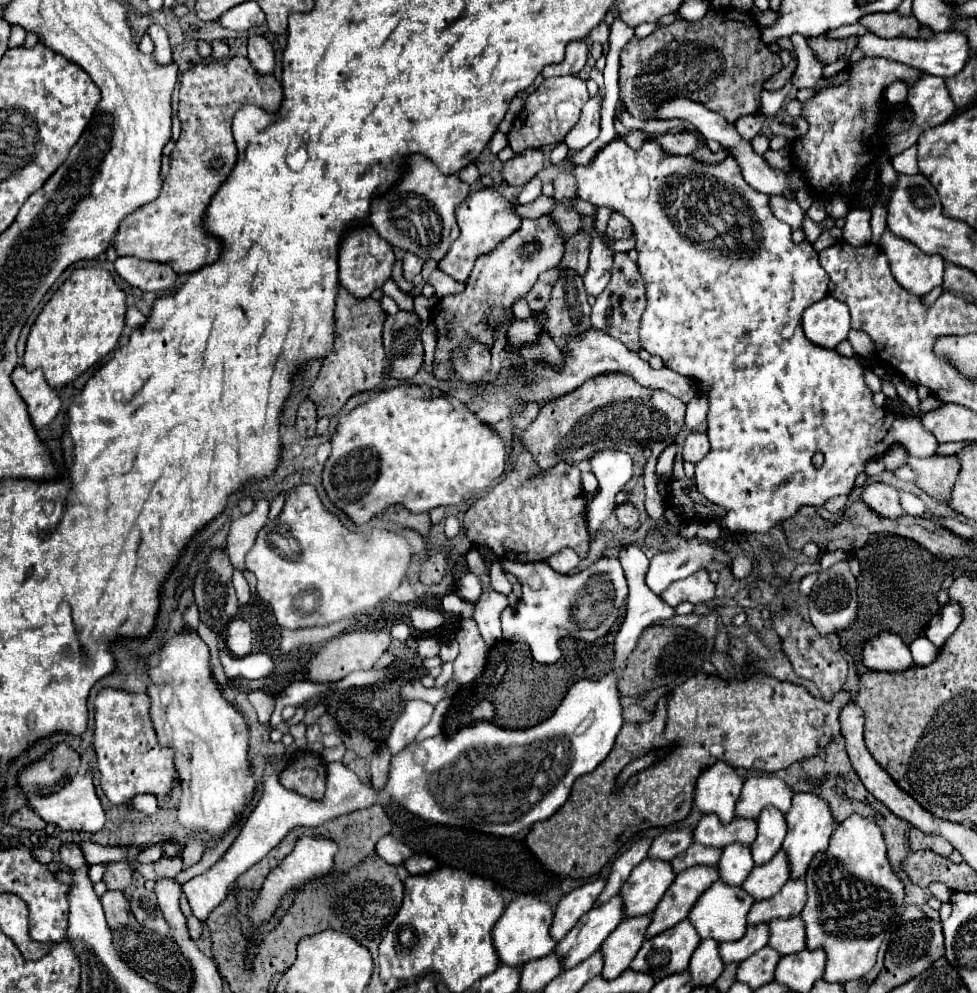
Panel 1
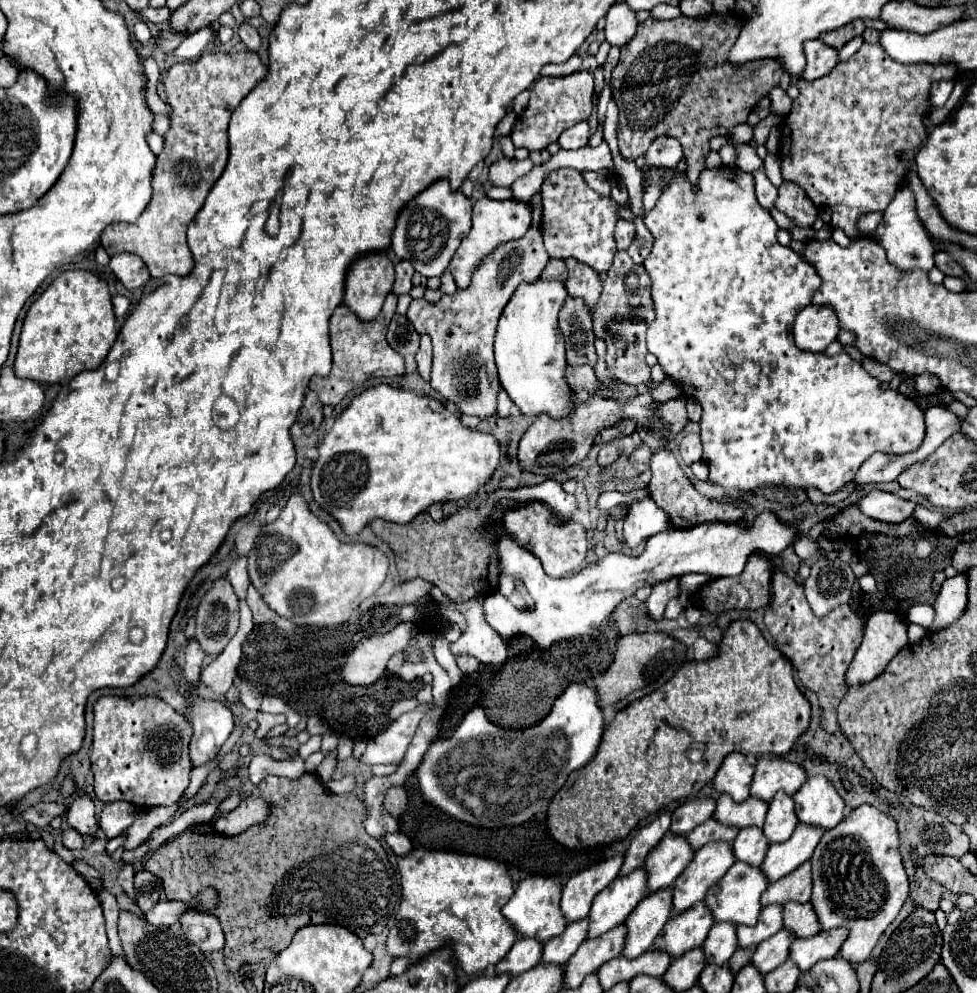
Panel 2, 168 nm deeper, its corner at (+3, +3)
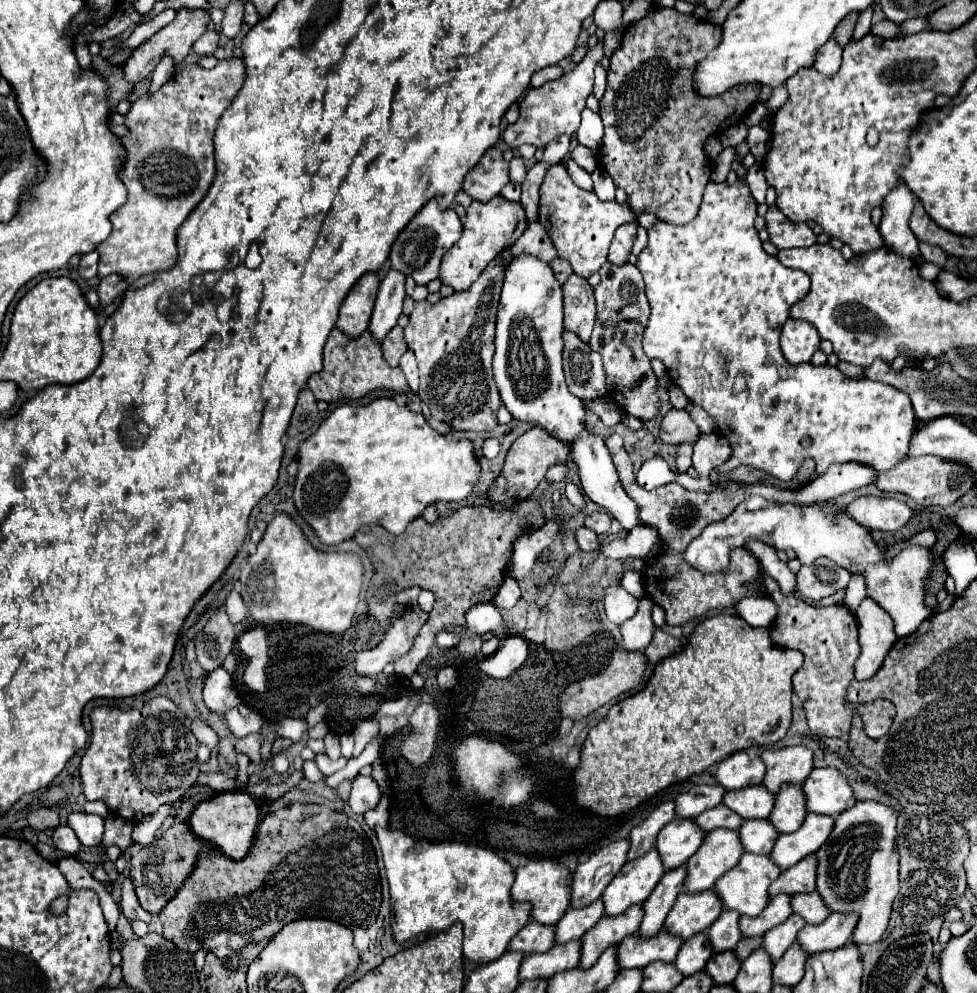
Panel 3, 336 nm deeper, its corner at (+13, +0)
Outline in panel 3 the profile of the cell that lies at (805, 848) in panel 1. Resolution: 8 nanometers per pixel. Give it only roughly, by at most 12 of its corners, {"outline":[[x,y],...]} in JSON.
{"outline":[[815,768],[803,782],[805,808],[839,816],[853,800],[835,768]]}

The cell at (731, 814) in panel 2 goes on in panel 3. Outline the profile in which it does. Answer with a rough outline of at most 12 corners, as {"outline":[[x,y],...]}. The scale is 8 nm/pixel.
{"outline":[[761,784],[725,792],[723,804],[743,820],[771,814],[773,794]]}

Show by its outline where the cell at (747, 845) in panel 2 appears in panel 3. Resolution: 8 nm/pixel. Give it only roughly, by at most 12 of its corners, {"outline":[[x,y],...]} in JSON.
{"outline":[[745,820],[743,850],[769,854],[777,836],[769,820]]}

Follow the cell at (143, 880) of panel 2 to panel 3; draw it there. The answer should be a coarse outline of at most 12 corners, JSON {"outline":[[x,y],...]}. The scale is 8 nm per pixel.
{"outline":[[187,820],[129,862],[139,904],[157,914],[195,866]]}

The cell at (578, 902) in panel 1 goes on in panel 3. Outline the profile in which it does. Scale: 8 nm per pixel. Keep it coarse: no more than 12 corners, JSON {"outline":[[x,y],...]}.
{"outline":[[617,840],[577,866],[571,908],[603,894],[625,864],[629,840]]}

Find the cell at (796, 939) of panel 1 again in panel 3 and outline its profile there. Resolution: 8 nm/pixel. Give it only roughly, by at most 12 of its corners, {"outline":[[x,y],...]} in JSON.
{"outline":[[817,892],[793,896],[793,914],[805,924],[821,924],[829,916]]}

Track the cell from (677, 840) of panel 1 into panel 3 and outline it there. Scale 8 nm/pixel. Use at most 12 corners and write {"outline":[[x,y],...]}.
{"outline":[[693,786],[675,798],[679,818],[721,804],[723,788]]}

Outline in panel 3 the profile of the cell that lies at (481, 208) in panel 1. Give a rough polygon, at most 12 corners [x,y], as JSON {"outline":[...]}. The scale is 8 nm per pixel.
{"outline":[[501,196],[471,202],[439,280],[467,290],[527,220]]}

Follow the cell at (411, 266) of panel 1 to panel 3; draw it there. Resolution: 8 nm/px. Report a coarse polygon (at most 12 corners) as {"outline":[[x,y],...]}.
{"outline":[[391,268],[379,286],[369,332],[377,340],[397,324],[405,274]]}

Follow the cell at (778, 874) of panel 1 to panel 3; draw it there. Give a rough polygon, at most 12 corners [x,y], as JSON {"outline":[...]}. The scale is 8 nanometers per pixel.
{"outline":[[807,814],[793,834],[777,838],[771,860],[787,870],[813,854],[835,818]]}

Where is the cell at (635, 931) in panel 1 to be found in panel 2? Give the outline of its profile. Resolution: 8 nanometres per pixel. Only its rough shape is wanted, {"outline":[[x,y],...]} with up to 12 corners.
{"outline":[[673,889],[647,895],[627,917],[621,955],[653,947],[673,913]]}

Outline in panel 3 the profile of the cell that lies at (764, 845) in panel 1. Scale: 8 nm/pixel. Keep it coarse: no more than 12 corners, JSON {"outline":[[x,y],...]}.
{"outline":[[783,784],[769,822],[779,834],[803,824],[801,786]]}

